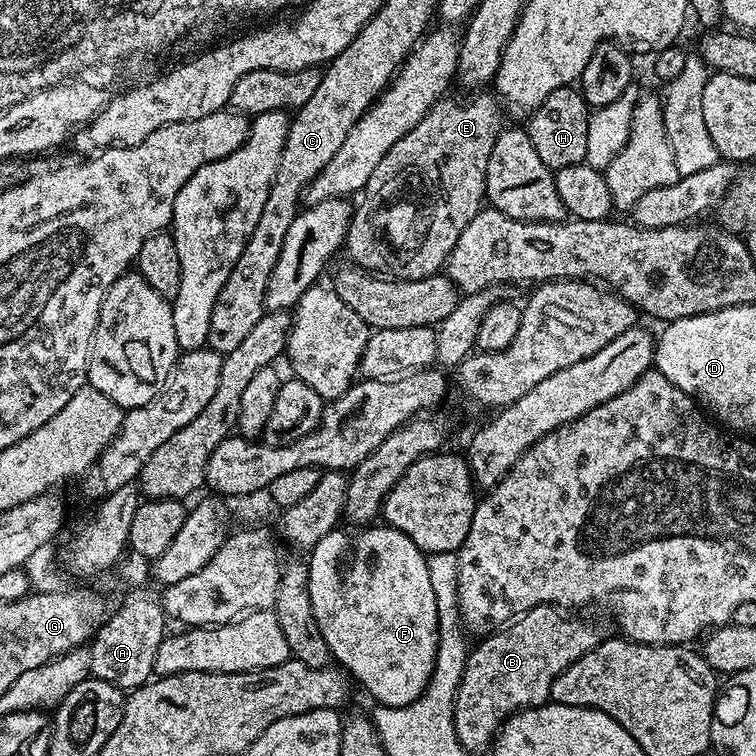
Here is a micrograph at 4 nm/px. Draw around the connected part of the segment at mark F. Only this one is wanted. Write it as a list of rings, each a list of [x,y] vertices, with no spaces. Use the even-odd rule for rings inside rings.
[[[376,526],[365,527],[368,528],[365,532],[356,532],[353,536],[347,536],[346,533],[340,532],[341,530],[333,530],[326,534],[317,545],[313,546],[306,560],[308,585],[310,586],[310,606],[314,606],[314,622],[318,622],[318,630],[322,630],[322,638],[326,638],[326,646],[330,650],[333,661],[356,684],[360,683],[377,700],[375,702],[377,705],[385,708],[401,708],[418,699],[422,690],[426,690],[426,686],[430,682],[438,654],[438,602],[434,598],[434,590],[430,586],[428,556],[421,552],[418,546],[414,546],[414,542],[410,542],[410,538],[406,538],[406,534],[402,534],[398,529],[387,526],[372,527]]]

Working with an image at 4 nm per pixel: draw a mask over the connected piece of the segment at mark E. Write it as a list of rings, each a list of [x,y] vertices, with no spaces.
[[[484,90],[467,98],[469,100],[443,98],[437,101],[409,133],[390,147],[375,167],[348,227],[347,259],[357,268],[393,280],[406,280],[434,276],[447,265],[454,242],[458,242],[458,234],[470,226],[481,210],[486,196],[484,167],[490,162],[490,150],[494,150],[494,142],[506,124],[500,113],[501,101],[491,91]]]

